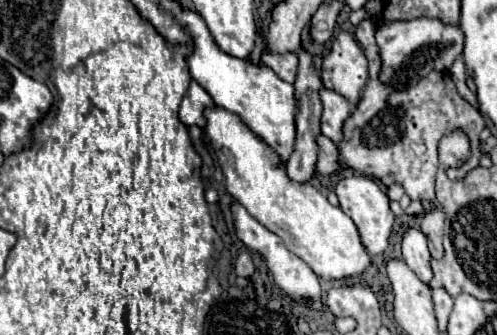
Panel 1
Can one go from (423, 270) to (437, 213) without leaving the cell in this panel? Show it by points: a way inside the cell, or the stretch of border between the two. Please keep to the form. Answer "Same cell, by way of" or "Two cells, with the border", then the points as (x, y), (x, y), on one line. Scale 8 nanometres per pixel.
Two cells, with the border (421, 229), (423, 231), (423, 234), (425, 234), (425, 236), (427, 237), (428, 249), (432, 257)

